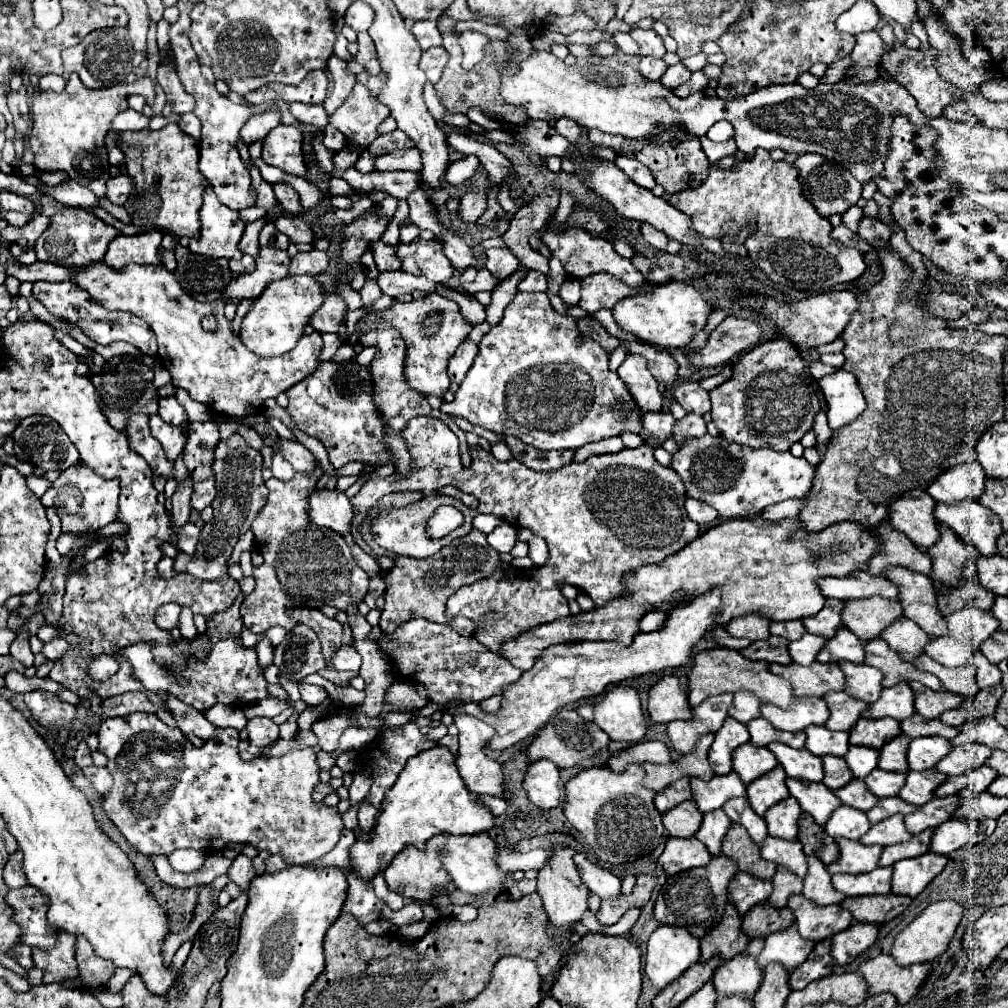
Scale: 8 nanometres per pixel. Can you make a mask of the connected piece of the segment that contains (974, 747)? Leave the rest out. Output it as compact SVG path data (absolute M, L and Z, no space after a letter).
M965 744L953 748L935 768L947 776L957 776L963 772L971 772L985 764L985 760L991 756L989 746L981 744Z

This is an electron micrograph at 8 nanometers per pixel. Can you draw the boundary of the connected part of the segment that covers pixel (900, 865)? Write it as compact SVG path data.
M933 852L895 862L893 880L891 880L893 892L915 898L945 868L945 864L947 864L947 856L939 856Z

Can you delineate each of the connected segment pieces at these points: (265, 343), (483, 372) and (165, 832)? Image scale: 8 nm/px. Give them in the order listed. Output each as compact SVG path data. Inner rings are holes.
M285 276L271 282L271 286L267 286L267 290L253 300L251 310L245 314L239 330L241 342L263 358L273 358L289 352L303 336L303 330L309 324L313 312L317 312L323 304L323 296L325 290L315 276Z
M545 292L515 294L505 308L505 318L483 336L479 354L455 392L453 402L442 404L442 398L437 396L428 396L427 400L432 408L441 406L449 416L463 416L495 434L515 434L539 450L577 450L587 442L619 436L621 432L639 434L641 430L641 412L637 404L621 378L609 372L609 352L583 336L571 316L555 312Z
M135 712L123 718L105 718L101 722L99 728L99 752L103 752L107 756L107 770L111 772L115 784L111 786L111 790L107 794L103 794L103 808L109 816L109 820L119 828L119 832L127 838L129 844L133 844L141 854L147 856L169 856L173 850L177 848L193 848L193 850L223 850L229 844L251 844L259 850L267 850L271 854L279 854L283 856L283 860L293 866L293 864L305 864L305 862L313 862L319 860L321 856L327 854L327 850L331 850L331 846L335 846L339 842L339 836L343 832L343 820L341 820L341 812L337 810L337 806L325 806L325 804L315 804L311 798L311 792L315 788L315 784L319 784L319 766L317 766L317 754L313 748L303 746L297 750L291 750L285 756L279 758L259 758L259 760L251 760L245 762L241 760L239 752L237 752L237 744L239 744L239 732L233 728L217 728L215 736L211 740L207 740L201 748L193 746L185 734L179 728L169 728L167 724L163 724L155 714L145 714L145 712Z

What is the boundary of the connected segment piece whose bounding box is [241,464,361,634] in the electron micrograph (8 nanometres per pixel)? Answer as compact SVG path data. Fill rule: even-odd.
M315 464L315 470L297 472L289 482L281 482L277 478L269 478L265 482L269 488L267 504L251 524L251 530L255 532L255 550L263 554L265 562L253 570L255 590L241 604L243 624L253 634L261 634L271 626L291 630L291 618L287 618L287 608L291 606L321 608L329 602L335 604L335 598L325 594L323 570L361 570L339 532L309 526L307 522L307 494L317 486L321 476L323 468Z

